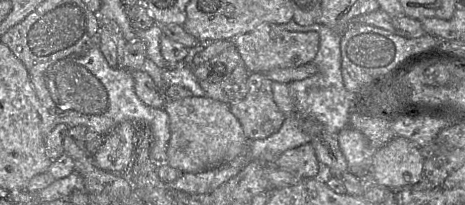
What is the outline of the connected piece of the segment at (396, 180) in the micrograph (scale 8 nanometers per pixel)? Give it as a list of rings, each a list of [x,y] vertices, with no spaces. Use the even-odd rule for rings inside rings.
[[[395,137],[379,148],[372,158],[375,180],[388,189],[417,184],[423,172],[420,148],[403,137]]]

